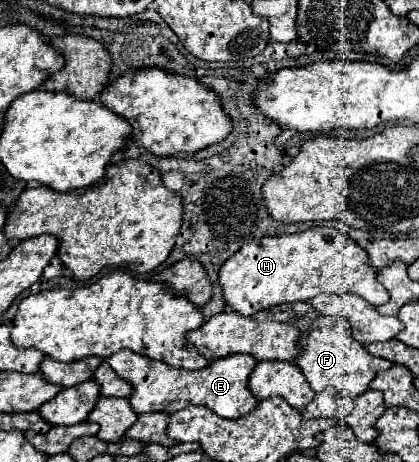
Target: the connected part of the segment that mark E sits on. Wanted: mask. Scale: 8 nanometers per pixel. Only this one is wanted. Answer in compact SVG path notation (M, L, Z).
M118 351L108 359L114 373L128 381L132 385L132 395L128 397L130 407L134 413L176 413L188 405L204 405L210 411L214 411L218 417L224 419L238 419L246 413L250 413L258 401L248 389L248 377L252 369L256 367L254 357L250 355L230 355L218 361L212 361L202 371L184 371L170 365L164 365L162 361L154 361L146 355L138 355L134 351Z

